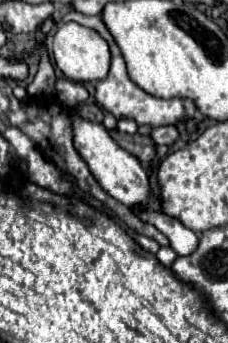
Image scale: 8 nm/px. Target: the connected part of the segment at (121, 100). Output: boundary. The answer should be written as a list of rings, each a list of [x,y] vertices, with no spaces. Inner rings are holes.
[[[117,56],[111,60],[111,68],[105,80],[95,82],[95,100],[97,104],[107,110],[109,114],[113,114],[117,120],[121,118],[133,118],[137,124],[149,124],[153,128],[159,126],[167,126],[167,124],[179,124],[185,116],[185,108],[181,104],[179,98],[171,98],[171,100],[163,100],[163,98],[155,98],[147,92],[143,92],[127,74],[125,70],[125,60],[123,56]]]

